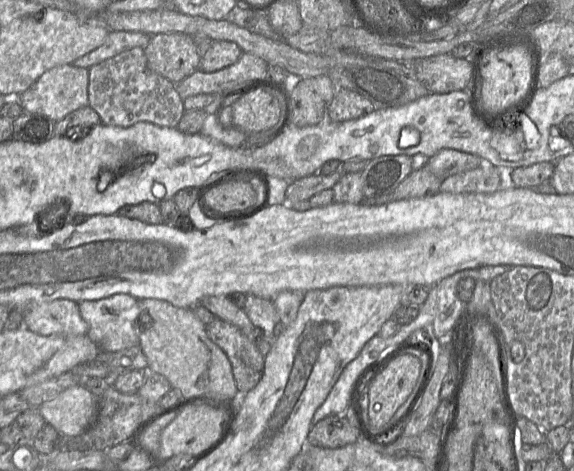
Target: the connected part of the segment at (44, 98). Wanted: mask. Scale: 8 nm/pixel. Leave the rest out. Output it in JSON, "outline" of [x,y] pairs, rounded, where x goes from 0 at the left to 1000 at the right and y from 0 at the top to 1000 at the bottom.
{"outline":[[[115,136],[77,153],[64,172],[28,210],[44,236],[75,244],[94,259],[113,251],[120,240],[155,223],[155,146]]]}

